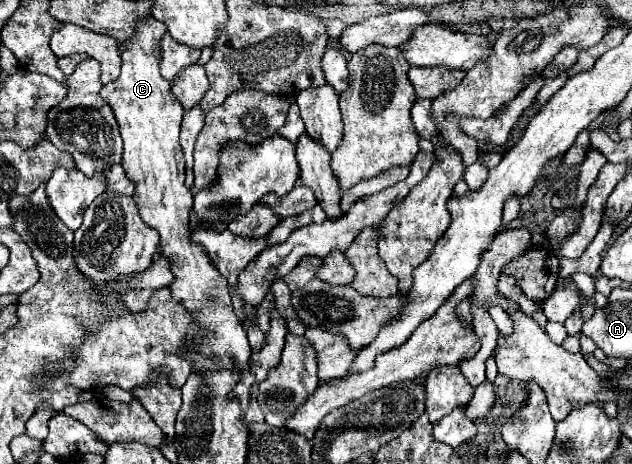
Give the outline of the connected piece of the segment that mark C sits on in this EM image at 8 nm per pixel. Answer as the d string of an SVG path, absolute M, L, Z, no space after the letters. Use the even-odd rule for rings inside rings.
M154 16L140 20L140 24L136 24L136 34L120 44L120 76L114 82L104 84L100 88L100 96L112 106L118 120L124 140L122 166L126 176L136 184L134 200L140 208L140 216L150 228L158 230L160 254L172 262L172 272L176 276L170 286L172 296L194 316L190 328L214 332L212 338L202 338L200 342L186 344L184 358L192 362L194 370L240 366L244 370L244 378L236 384L232 396L238 396L242 408L246 408L250 400L250 388L256 382L252 374L248 374L248 358L252 350L246 338L246 330L232 312L228 282L212 266L204 254L204 248L190 242L192 230L188 228L188 212L192 208L192 192L184 186L184 156L178 142L184 108L172 96L170 84L164 80L158 68L160 38L164 32L166 28L162 20L156 20ZM210 356L216 356L218 362L212 362Z

